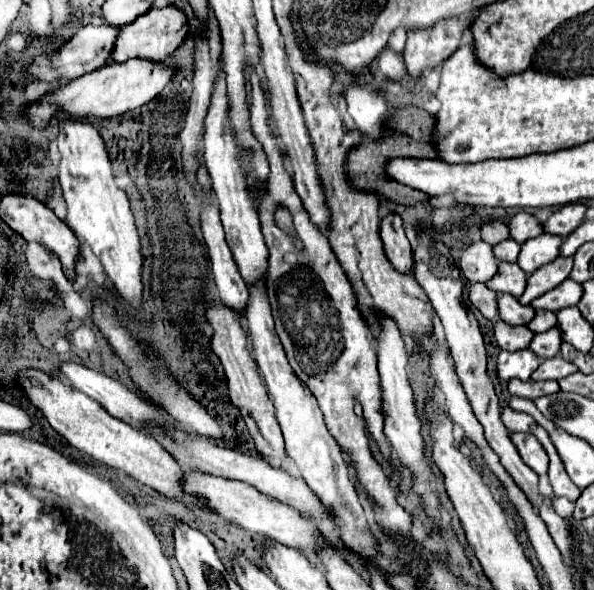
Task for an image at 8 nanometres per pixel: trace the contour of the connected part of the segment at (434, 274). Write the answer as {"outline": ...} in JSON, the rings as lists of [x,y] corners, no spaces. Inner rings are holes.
{"outline":[[[425,233],[419,235],[419,247],[415,251],[415,279],[417,283],[425,289],[435,313],[439,315],[443,327],[445,327],[445,335],[447,335],[447,343],[451,347],[451,355],[455,359],[457,365],[457,375],[461,379],[461,385],[467,393],[467,399],[473,407],[473,413],[477,417],[477,421],[483,425],[485,431],[485,439],[489,443],[489,447],[499,455],[503,467],[507,467],[507,473],[513,477],[513,481],[523,489],[523,493],[529,497],[529,501],[539,509],[541,519],[545,521],[555,545],[559,547],[561,555],[565,561],[571,563],[571,551],[573,551],[573,539],[571,539],[571,521],[569,519],[561,519],[549,497],[543,497],[537,491],[537,473],[531,471],[523,459],[519,457],[515,445],[509,439],[507,429],[503,429],[501,423],[501,407],[499,407],[499,399],[495,395],[493,383],[487,375],[487,355],[485,355],[485,345],[483,345],[483,337],[479,331],[479,325],[475,321],[475,315],[465,307],[463,303],[463,283],[461,283],[461,275],[459,269],[453,263],[453,257],[449,253],[449,249],[441,243],[441,241],[431,241]]]}

